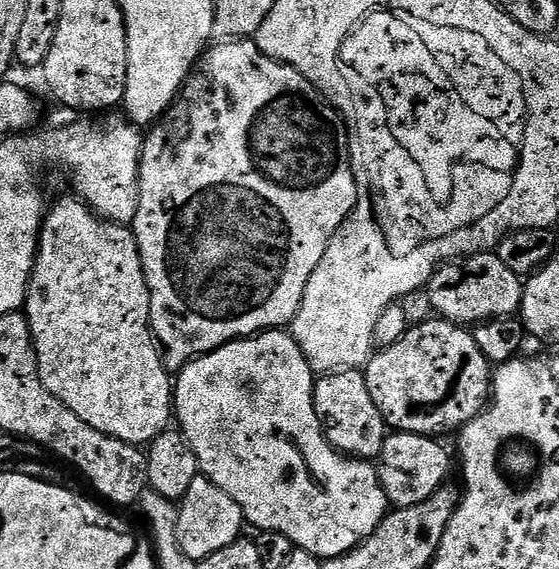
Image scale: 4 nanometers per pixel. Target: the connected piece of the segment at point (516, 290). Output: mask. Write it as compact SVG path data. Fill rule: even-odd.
M495 253L470 255L438 267L429 279L427 290L434 312L458 325L476 325L488 319L516 316L525 292L522 276L511 273Z

